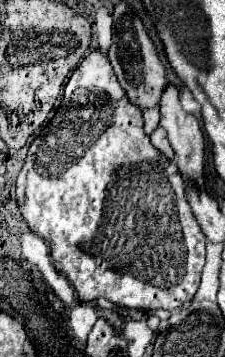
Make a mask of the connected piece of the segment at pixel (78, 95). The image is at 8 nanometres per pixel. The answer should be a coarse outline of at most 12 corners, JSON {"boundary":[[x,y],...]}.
{"boundary":[[93,49],[31,141],[29,229],[81,301],[183,307],[205,235]]}

